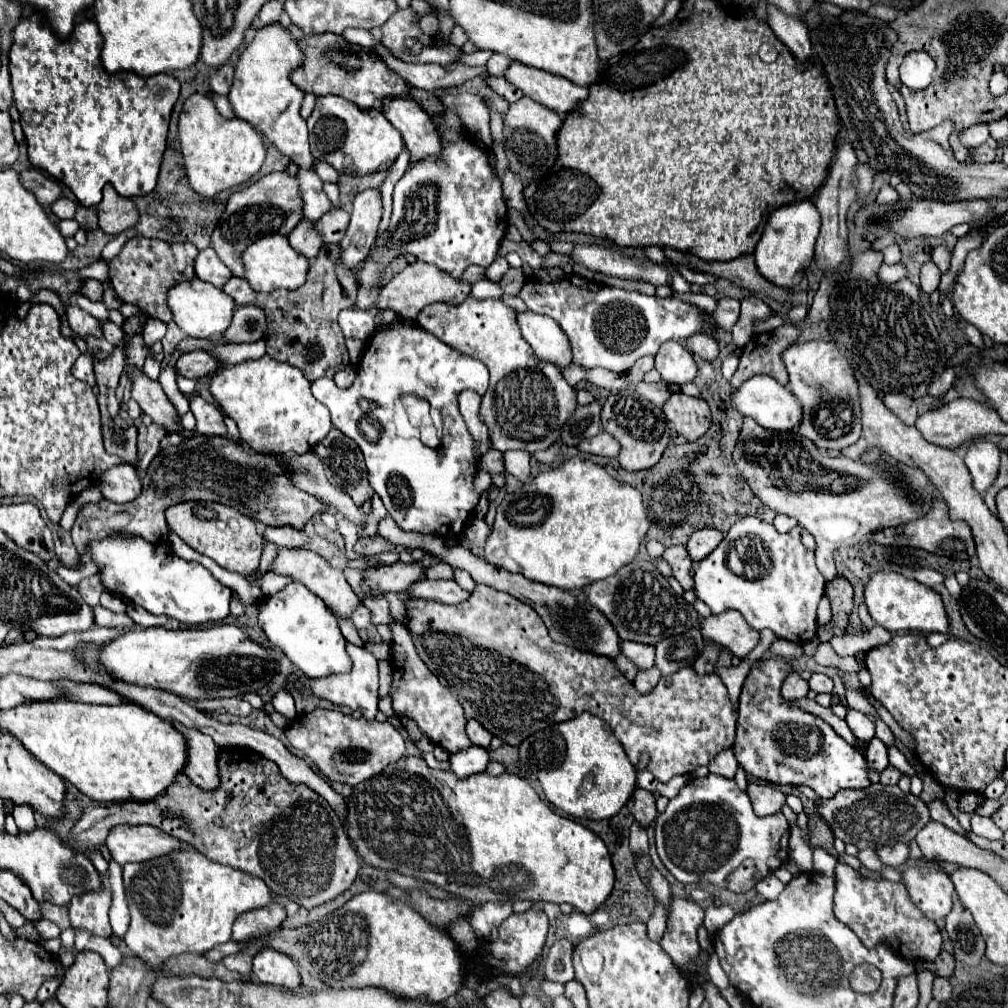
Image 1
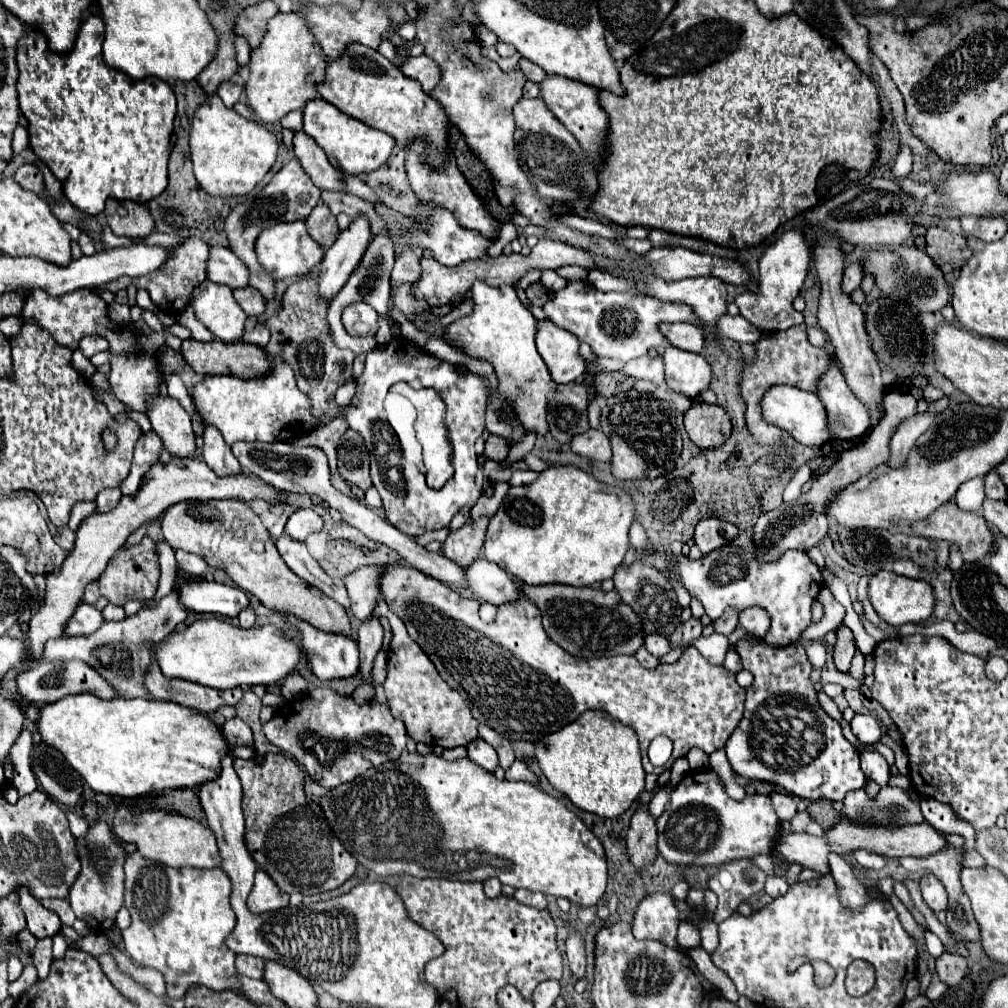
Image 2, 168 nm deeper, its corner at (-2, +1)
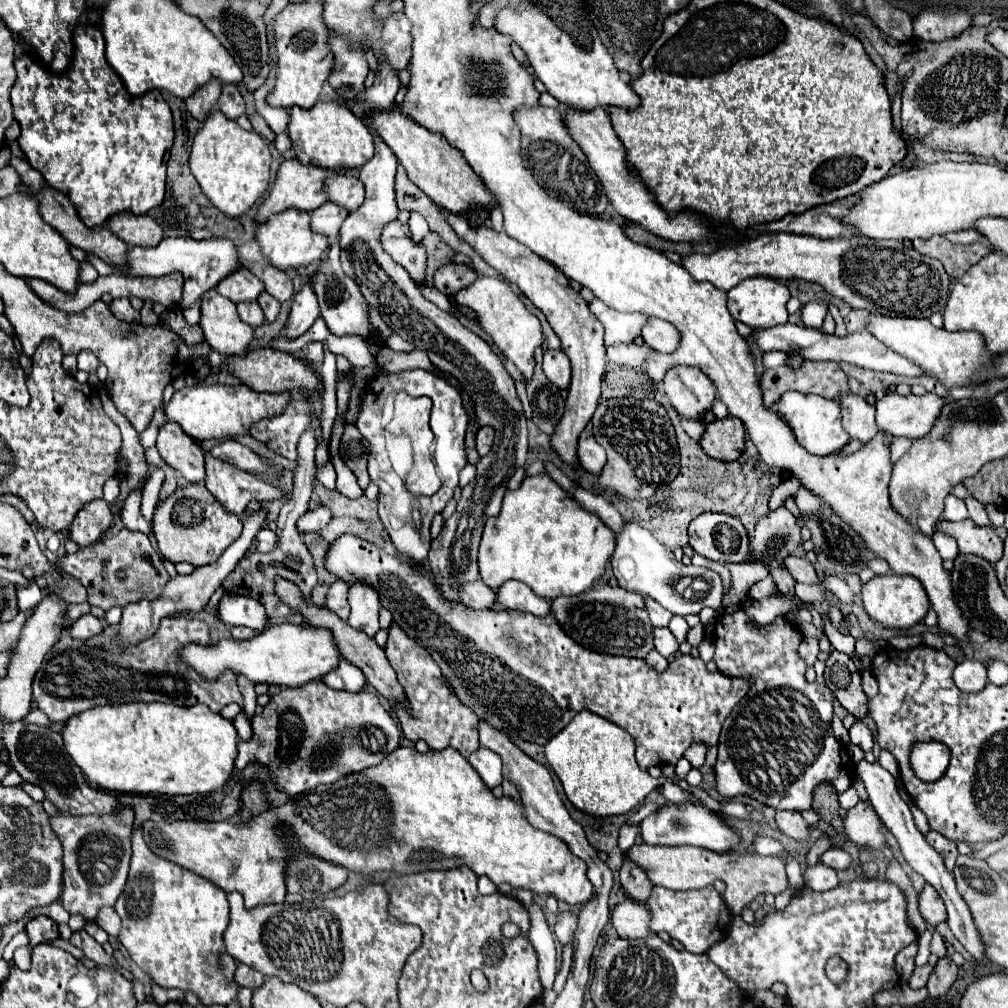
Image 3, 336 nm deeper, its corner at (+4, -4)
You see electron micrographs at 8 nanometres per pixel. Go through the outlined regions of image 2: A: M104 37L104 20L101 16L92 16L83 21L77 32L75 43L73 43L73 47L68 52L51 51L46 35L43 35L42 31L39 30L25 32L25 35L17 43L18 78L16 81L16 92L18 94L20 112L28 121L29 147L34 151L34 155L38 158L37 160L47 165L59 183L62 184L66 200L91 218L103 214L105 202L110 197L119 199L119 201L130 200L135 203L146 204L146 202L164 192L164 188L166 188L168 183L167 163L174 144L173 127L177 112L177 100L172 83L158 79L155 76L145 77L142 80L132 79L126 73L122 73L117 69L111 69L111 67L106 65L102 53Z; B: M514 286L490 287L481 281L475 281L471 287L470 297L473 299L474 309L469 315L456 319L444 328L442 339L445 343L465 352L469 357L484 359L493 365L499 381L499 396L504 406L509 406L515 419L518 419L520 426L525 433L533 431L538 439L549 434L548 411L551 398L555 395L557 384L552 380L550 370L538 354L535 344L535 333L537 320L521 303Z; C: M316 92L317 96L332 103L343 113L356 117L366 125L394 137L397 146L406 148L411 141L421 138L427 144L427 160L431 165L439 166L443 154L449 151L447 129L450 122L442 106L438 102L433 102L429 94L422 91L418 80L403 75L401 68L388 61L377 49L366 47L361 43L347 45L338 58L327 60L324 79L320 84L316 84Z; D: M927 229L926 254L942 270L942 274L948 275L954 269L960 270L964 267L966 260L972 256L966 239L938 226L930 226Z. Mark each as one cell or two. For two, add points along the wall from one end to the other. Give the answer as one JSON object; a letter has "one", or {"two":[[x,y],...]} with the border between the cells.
{"A":"one","B":"one","C":"one","D":"one"}

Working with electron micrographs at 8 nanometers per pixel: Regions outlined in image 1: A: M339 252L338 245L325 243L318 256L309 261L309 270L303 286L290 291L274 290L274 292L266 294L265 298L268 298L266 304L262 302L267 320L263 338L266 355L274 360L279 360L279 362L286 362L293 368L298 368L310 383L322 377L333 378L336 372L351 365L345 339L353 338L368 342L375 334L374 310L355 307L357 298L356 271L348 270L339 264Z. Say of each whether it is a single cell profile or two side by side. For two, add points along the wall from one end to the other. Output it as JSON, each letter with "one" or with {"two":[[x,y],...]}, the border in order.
{"A":{"two":[[354,307],[342,309],[337,317],[338,325],[345,338]]}}

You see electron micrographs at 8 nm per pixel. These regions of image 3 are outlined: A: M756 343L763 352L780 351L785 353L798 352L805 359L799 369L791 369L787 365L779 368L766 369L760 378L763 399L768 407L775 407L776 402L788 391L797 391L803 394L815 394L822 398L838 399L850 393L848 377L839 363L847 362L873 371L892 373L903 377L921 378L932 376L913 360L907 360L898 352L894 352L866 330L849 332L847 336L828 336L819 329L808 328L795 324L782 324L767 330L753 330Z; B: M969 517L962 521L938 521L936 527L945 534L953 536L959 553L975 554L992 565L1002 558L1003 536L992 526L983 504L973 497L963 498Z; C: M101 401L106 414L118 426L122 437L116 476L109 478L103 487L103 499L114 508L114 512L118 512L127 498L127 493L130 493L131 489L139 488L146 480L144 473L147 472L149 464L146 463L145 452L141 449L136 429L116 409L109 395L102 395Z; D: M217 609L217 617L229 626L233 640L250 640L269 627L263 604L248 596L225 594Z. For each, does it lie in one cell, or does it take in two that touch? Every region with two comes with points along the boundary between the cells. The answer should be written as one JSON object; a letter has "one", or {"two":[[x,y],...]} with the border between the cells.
{"A":{"two":[[805,360],[832,360],[838,363]]},"B":{"two":[[969,516],[981,525],[991,526]]},"C":{"two":[[116,475],[119,493],[114,507]]},"D":{"two":[[229,626],[246,625],[256,632]]}}

